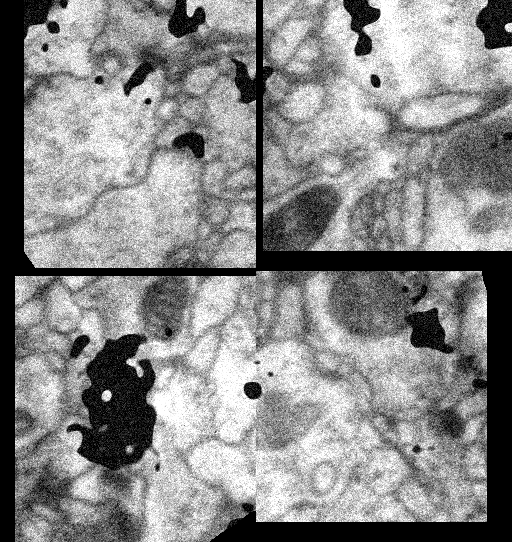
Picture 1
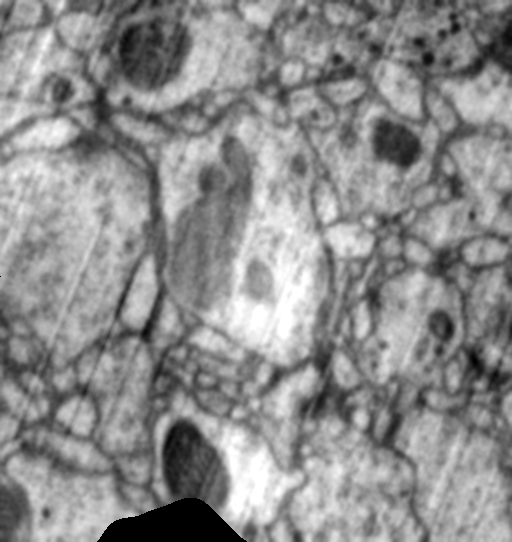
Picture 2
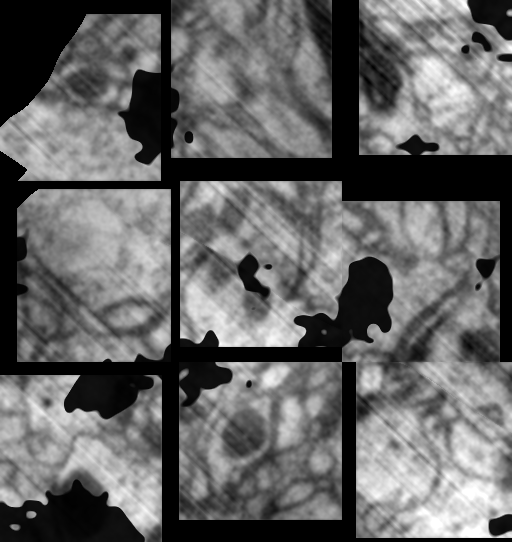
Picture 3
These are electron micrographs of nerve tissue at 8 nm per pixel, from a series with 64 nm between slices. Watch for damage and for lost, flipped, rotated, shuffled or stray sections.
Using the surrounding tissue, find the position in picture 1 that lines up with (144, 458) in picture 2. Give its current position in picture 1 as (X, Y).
(280, 180)

